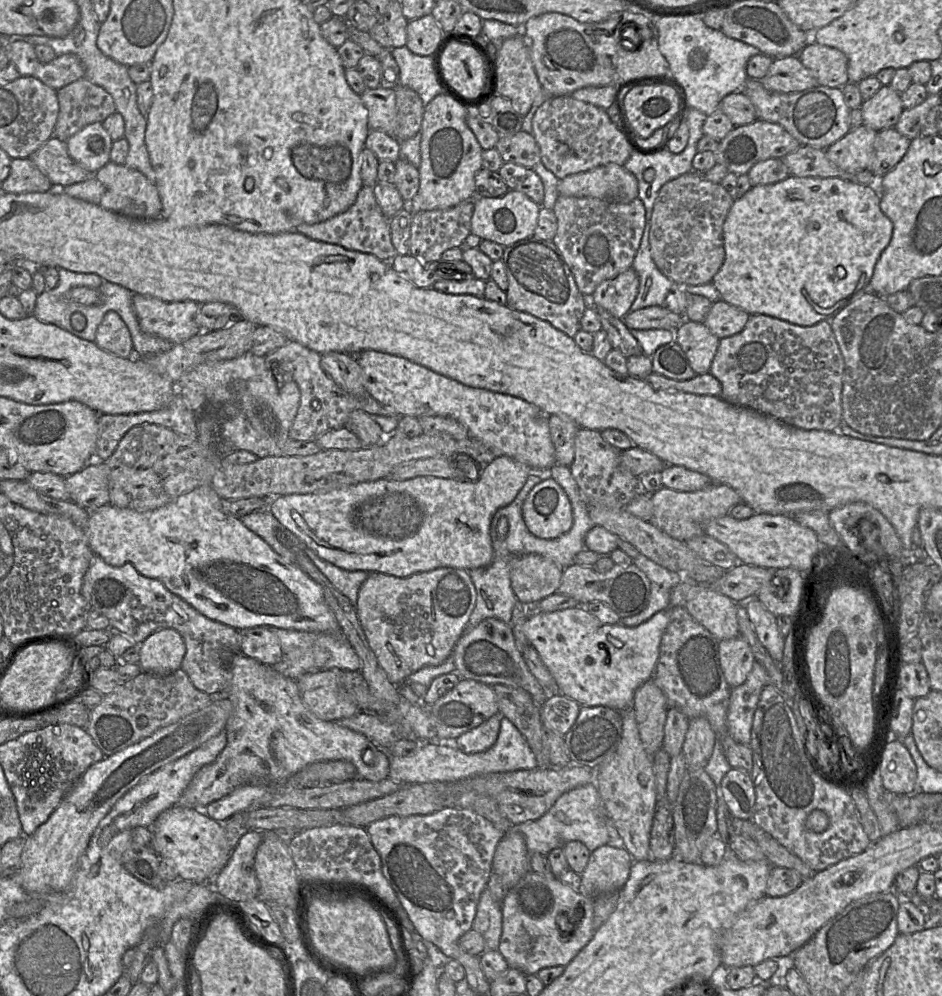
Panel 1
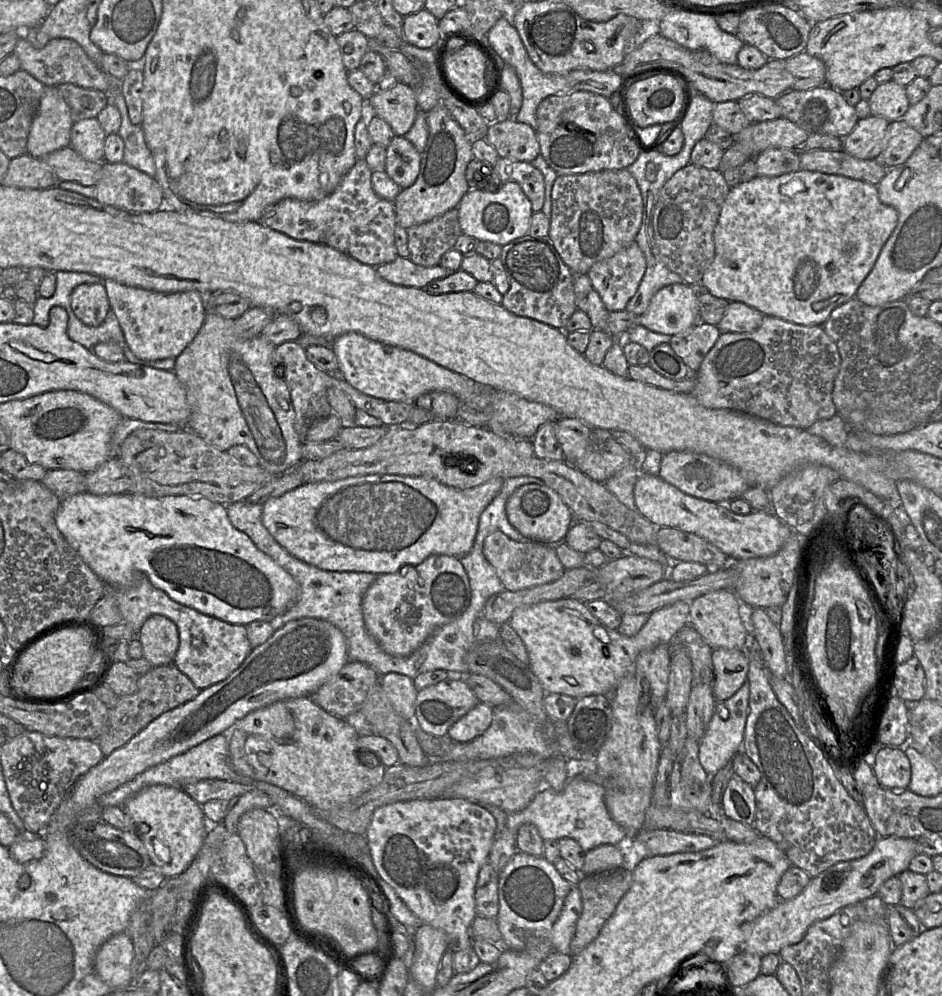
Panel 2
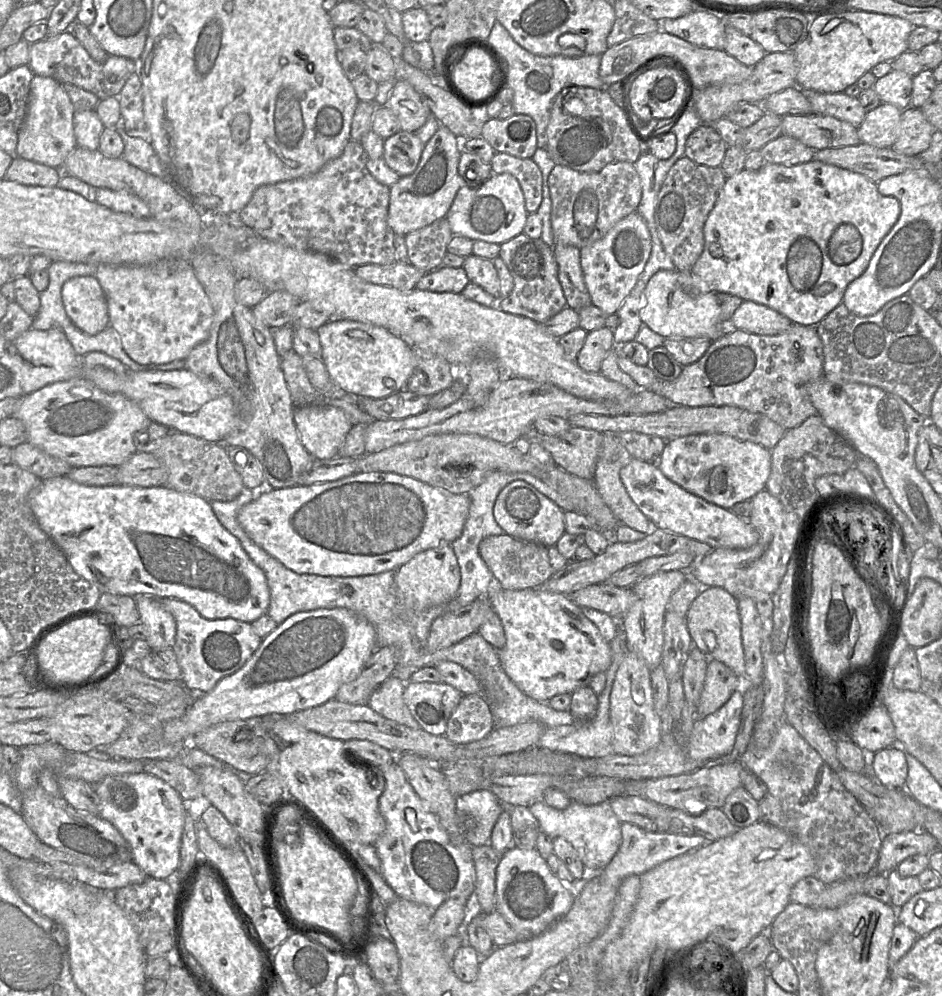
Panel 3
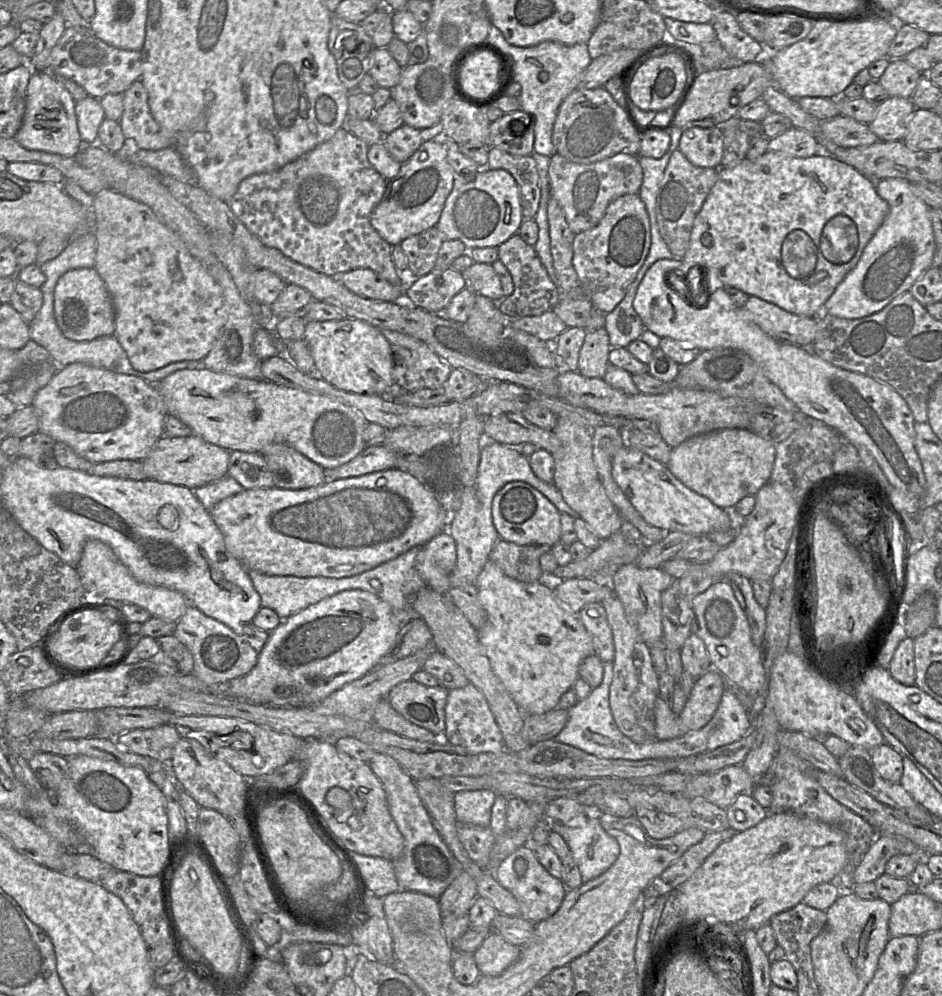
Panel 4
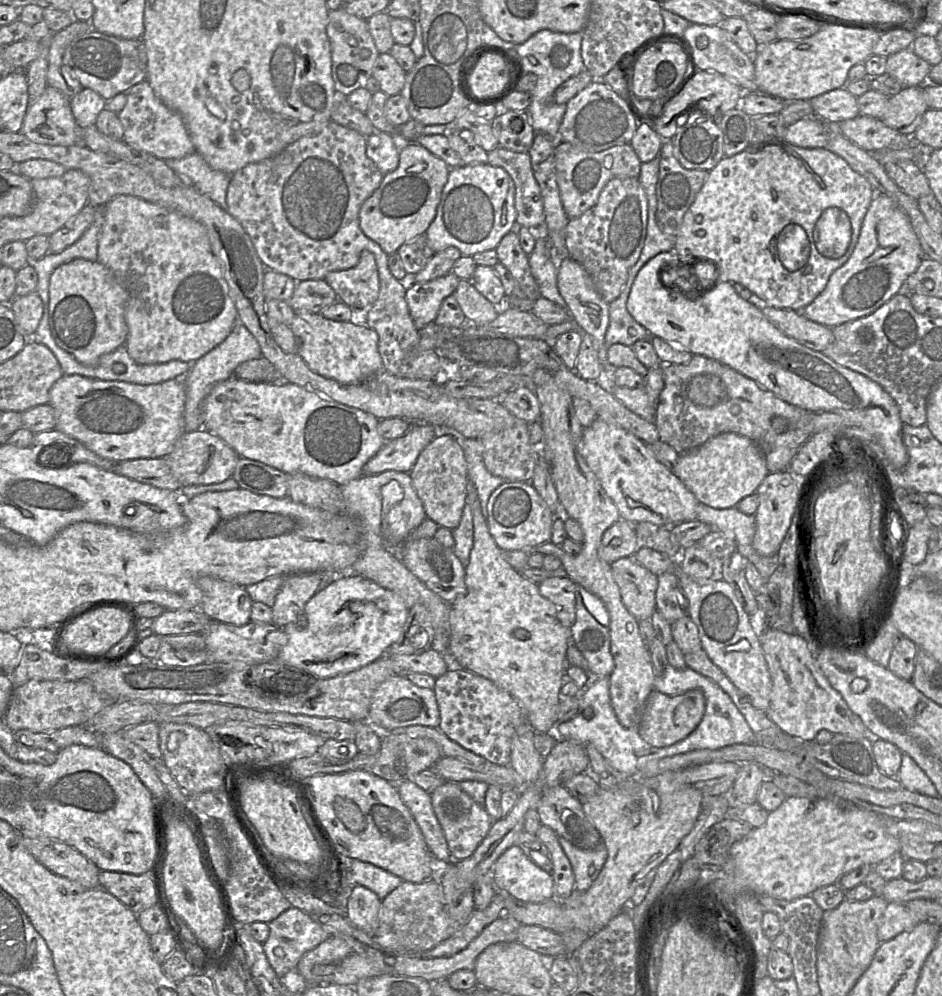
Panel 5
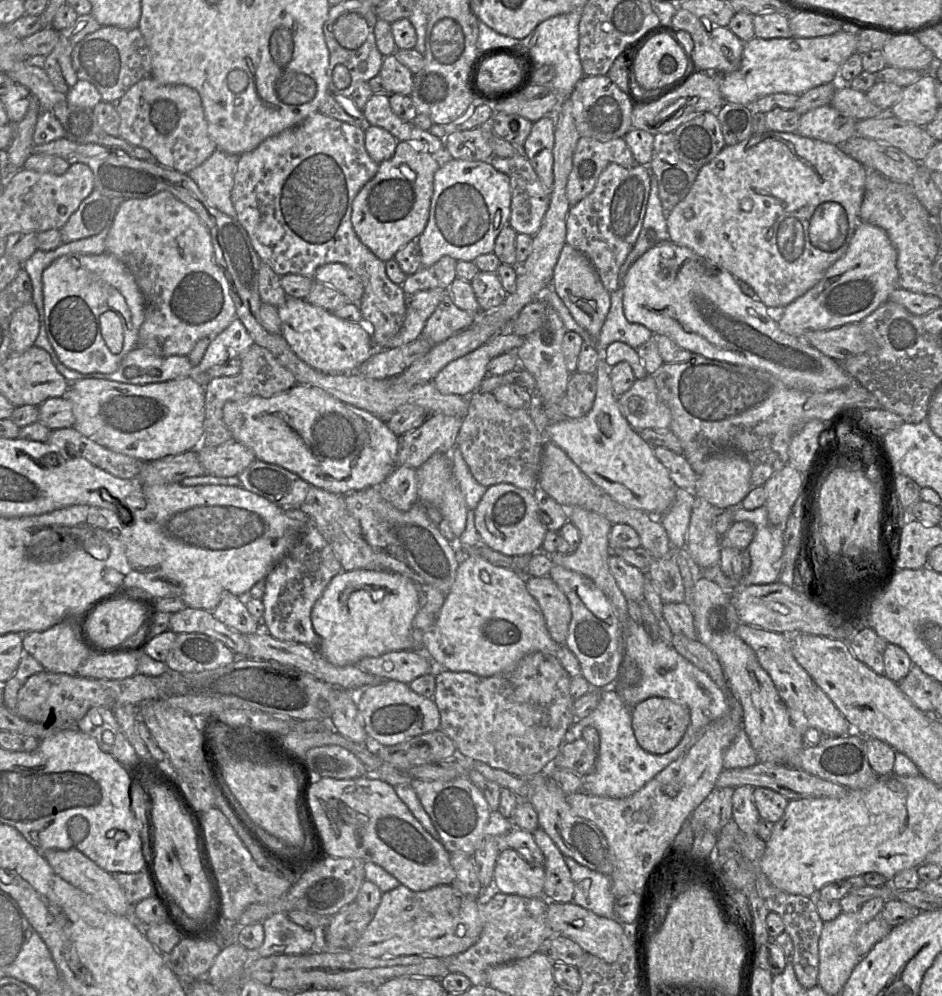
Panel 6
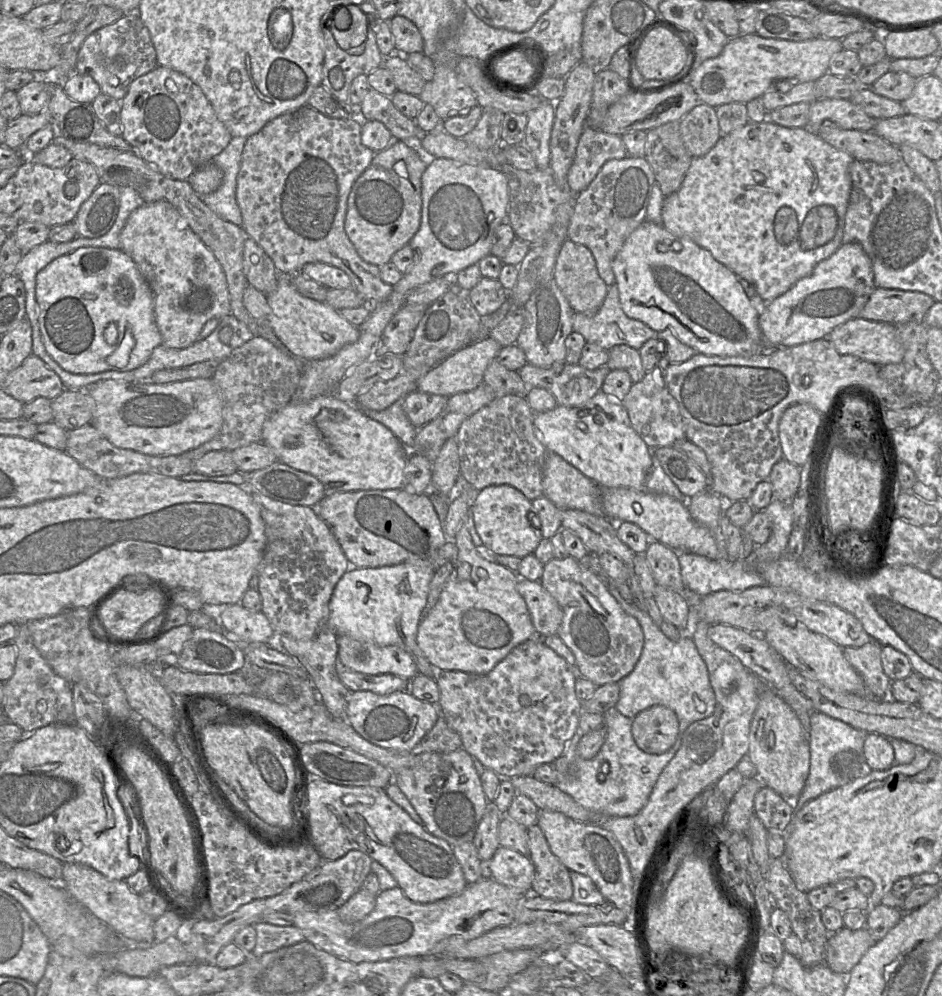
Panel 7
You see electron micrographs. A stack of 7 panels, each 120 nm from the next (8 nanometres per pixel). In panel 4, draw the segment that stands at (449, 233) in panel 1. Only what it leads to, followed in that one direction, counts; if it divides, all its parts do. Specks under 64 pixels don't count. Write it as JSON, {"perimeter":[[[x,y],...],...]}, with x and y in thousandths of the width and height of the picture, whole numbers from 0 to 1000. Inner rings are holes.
{"perimeter":[[[459,228],[447,234],[429,240],[426,250],[433,260],[434,276],[445,279],[461,270],[466,250],[472,240],[468,233]]]}

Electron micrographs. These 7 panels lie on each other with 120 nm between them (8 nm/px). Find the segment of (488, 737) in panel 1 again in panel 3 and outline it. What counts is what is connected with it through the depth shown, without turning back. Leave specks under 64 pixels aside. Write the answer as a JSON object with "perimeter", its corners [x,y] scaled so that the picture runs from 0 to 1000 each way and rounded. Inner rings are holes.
{"perimeter":[[[511,697],[492,698],[475,725],[472,739],[485,747],[515,741],[525,732],[519,705]]]}

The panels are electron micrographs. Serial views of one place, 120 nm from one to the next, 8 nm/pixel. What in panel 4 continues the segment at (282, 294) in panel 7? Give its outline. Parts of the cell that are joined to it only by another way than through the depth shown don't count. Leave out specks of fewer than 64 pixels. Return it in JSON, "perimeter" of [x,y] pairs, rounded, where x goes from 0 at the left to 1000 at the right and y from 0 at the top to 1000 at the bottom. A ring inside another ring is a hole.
{"perimeter":[[[369,318],[325,323],[323,343],[333,361],[334,376],[360,392],[406,397],[419,385],[415,346],[402,329],[387,322]]]}

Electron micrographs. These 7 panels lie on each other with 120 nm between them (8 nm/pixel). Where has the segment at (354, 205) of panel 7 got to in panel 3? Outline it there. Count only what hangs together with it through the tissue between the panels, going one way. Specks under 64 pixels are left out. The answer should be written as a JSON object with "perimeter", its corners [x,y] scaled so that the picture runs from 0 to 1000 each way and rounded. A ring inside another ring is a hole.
{"perimeter":[[[467,127],[450,146],[441,172],[414,187],[411,224],[420,236],[430,237],[473,218],[485,192],[494,186],[486,172],[489,154],[489,141],[476,129]]]}

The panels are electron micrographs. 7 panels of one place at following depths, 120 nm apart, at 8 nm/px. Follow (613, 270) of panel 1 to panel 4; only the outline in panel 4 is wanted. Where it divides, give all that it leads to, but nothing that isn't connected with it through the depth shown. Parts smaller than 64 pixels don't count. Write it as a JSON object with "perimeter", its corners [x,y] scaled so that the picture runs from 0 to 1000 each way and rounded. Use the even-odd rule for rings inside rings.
{"perimeter":[[[588,154],[584,158],[582,170],[584,195],[593,204],[604,229],[610,236],[633,227],[651,201],[665,195],[678,194],[683,182],[678,158],[655,154],[625,165],[606,163],[593,154]]]}

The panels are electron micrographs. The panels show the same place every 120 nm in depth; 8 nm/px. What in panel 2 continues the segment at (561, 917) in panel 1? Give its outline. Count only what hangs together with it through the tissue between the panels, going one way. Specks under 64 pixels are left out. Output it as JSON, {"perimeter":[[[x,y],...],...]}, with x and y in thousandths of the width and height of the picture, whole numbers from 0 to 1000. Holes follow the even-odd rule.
{"perimeter":[[[549,853],[529,879],[530,915],[527,921],[533,949],[575,965],[588,957],[605,959],[605,946],[618,916],[617,896],[600,884],[576,859]]]}

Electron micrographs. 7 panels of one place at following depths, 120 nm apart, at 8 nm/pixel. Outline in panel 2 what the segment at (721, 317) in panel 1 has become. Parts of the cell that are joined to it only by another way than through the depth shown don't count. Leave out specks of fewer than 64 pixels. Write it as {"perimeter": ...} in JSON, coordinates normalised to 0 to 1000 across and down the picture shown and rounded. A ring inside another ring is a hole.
{"perimeter":[[[774,303],[761,328],[765,333],[798,333],[810,322],[811,316],[789,303]]]}

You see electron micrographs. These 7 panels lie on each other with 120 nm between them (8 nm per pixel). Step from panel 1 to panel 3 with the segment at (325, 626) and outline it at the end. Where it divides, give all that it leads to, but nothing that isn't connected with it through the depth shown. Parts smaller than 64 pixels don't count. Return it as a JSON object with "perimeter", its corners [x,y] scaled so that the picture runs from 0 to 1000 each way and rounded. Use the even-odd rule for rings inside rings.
{"perimeter":[[[71,478],[45,481],[31,497],[32,509],[45,532],[69,555],[79,572],[98,584],[107,594],[122,597],[158,597],[159,599],[183,599],[205,608],[221,622],[245,620],[266,626],[283,616],[287,607],[287,592],[279,572],[274,569],[258,551],[255,543],[239,531],[228,518],[224,506],[206,496],[189,494],[178,488],[145,489],[135,487],[93,488],[82,485]]]}

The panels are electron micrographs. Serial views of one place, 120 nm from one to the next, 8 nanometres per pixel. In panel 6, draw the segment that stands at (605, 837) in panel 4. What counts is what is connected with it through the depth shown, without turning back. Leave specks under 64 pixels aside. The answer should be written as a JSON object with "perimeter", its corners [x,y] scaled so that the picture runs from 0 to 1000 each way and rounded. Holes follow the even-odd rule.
{"perimeter":[[[603,859],[599,864],[609,888],[607,906],[635,920],[653,923],[649,879],[630,874]]]}

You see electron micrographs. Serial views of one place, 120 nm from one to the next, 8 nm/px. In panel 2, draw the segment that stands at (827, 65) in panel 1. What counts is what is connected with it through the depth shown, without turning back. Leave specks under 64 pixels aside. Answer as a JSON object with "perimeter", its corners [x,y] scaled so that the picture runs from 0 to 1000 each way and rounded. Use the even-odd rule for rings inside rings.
{"perimeter":[[[856,51],[834,59],[833,66],[843,78],[842,90],[860,90],[877,82],[875,63]]]}

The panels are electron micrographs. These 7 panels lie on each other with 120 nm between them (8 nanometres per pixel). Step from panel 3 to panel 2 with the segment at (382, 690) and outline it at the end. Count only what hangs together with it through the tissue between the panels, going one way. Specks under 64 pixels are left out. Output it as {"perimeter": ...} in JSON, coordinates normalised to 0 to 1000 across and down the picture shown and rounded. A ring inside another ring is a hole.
{"perimeter":[[[414,675],[403,679],[403,688],[418,713],[433,724],[441,722],[444,692],[432,678]]]}

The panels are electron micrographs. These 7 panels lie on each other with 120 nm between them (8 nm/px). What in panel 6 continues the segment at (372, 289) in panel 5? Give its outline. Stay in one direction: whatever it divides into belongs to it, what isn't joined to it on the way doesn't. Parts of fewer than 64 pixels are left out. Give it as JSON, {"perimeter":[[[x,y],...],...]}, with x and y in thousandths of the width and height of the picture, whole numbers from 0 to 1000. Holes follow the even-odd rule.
{"perimeter":[[[348,264],[339,267],[333,282],[350,286],[365,295],[369,303],[381,305],[386,294],[382,278],[362,264]]]}

